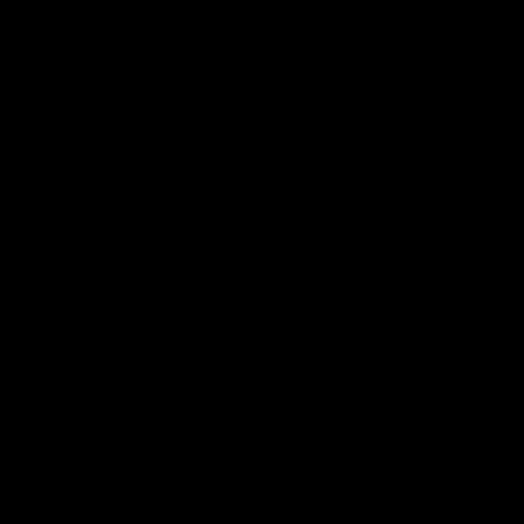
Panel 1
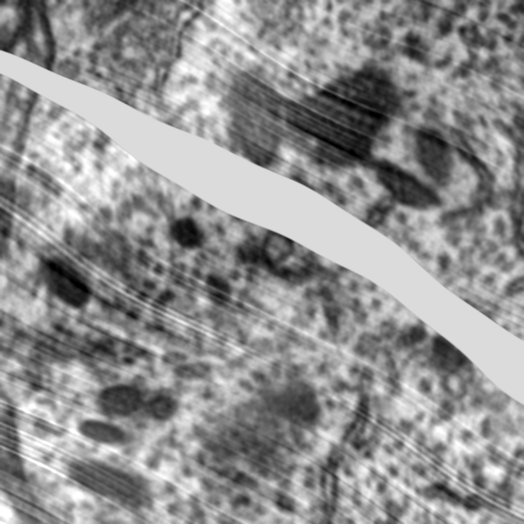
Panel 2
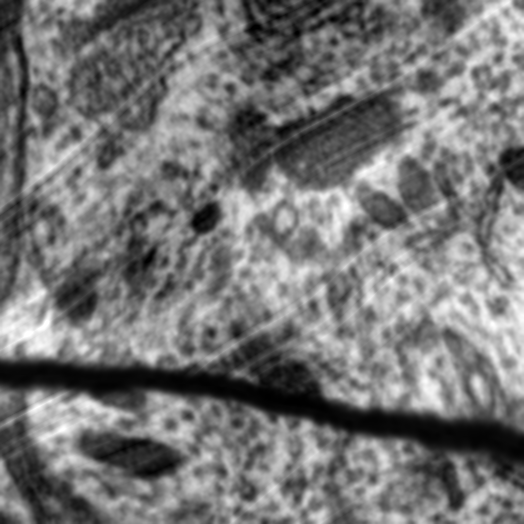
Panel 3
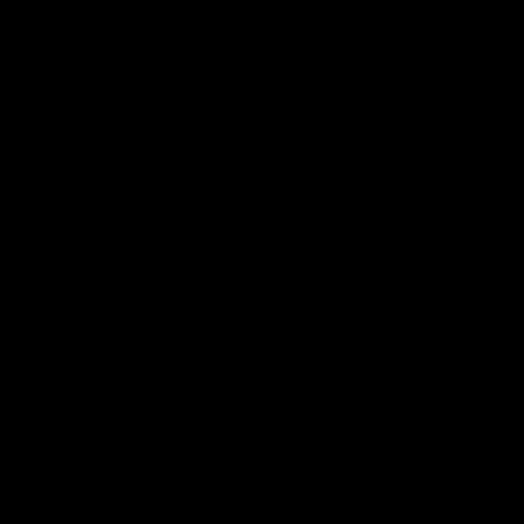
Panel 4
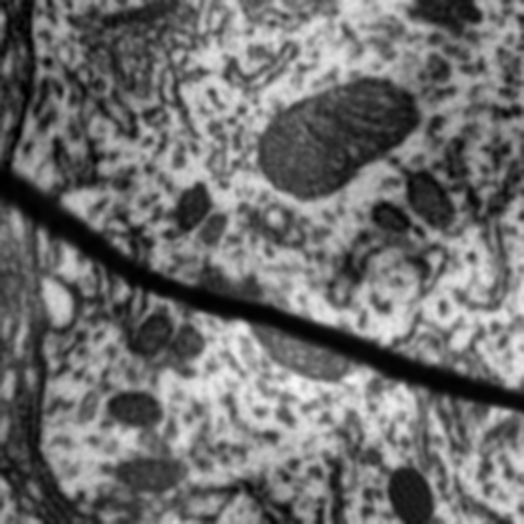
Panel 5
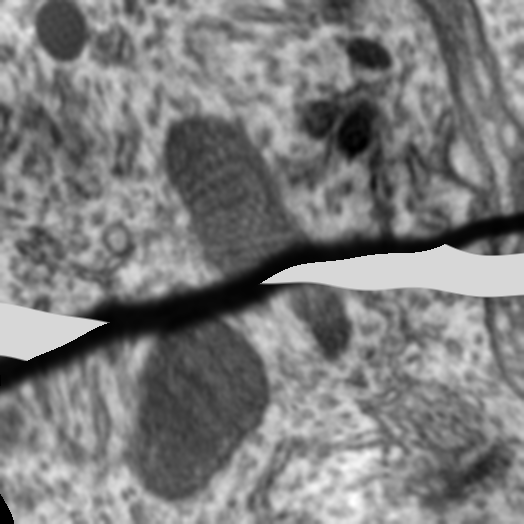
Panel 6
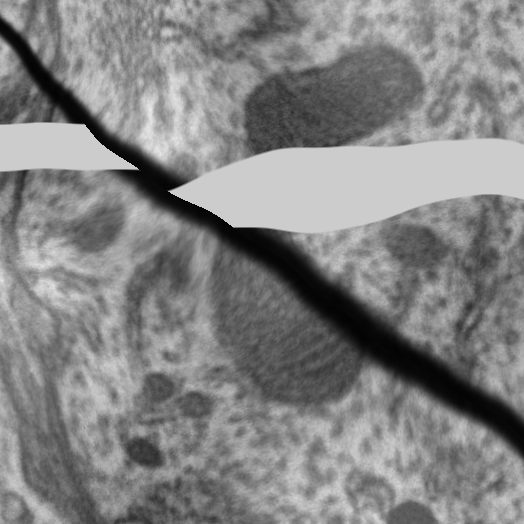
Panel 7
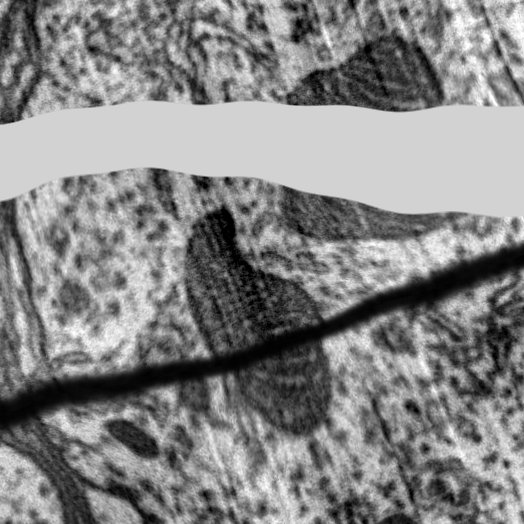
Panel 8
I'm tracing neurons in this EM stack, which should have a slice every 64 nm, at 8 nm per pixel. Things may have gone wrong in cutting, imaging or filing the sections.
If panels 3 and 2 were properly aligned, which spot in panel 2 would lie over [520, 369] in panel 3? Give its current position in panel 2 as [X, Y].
[522, 330]

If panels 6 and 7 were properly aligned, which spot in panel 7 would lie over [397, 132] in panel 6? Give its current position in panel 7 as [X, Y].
[112, 372]

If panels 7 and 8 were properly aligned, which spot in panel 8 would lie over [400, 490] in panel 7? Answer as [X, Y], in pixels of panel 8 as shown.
[384, 504]

